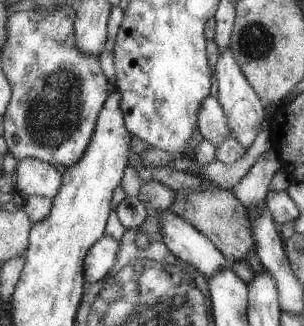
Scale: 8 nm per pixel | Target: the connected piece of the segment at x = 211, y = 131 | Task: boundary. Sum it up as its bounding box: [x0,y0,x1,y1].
[196,96,229,146]

